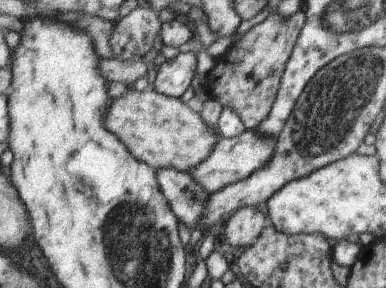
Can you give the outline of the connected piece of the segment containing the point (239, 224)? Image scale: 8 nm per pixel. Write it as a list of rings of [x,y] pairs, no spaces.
[[[256,206],[241,207],[226,222],[224,239],[234,247],[247,248],[259,237],[258,233],[264,229],[264,221],[264,213],[260,213]]]

